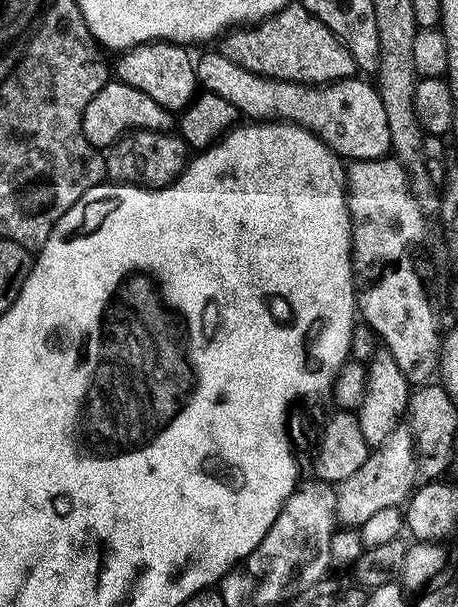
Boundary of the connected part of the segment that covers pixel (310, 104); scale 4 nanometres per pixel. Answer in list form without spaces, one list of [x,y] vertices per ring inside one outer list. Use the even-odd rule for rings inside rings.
[[[210,50],[196,60],[196,75],[199,85],[205,91],[219,95],[230,102],[238,114],[250,122],[285,122],[298,124],[307,128],[313,136],[318,136],[340,158],[351,160],[380,160],[390,152],[390,135],[388,134],[388,118],[384,115],[384,102],[380,102],[380,94],[373,83],[366,78],[338,80],[335,84],[297,84],[287,80],[273,80],[260,74],[252,74],[252,70],[244,70],[244,66],[236,66],[236,62],[228,62],[218,51]]]

